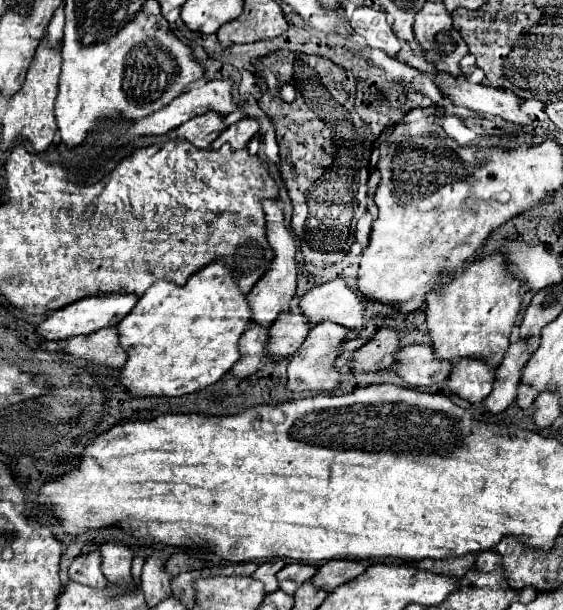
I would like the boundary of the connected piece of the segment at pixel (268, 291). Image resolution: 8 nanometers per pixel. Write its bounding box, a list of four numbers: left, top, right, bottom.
[247,200,297,326]

